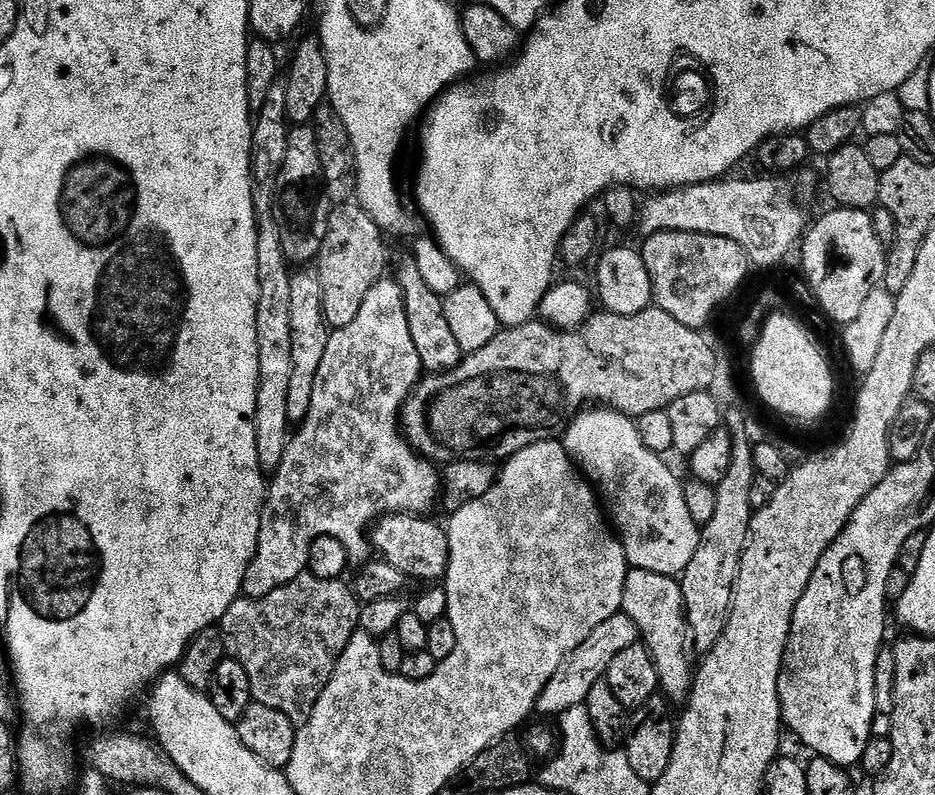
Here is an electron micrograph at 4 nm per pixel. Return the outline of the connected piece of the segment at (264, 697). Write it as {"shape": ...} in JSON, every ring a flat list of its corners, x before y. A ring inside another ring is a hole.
{"shape":[[305,574,286,582,286,586,278,586,278,590,270,590,270,594,262,598,241,595,230,610,226,610,218,625,225,653,236,660,250,678,253,701,270,706,270,710,282,710,282,714,297,726,306,723,310,714,314,714,322,690,326,690,350,638,360,626,362,605,356,598,353,585,344,583,343,579,327,580]]}

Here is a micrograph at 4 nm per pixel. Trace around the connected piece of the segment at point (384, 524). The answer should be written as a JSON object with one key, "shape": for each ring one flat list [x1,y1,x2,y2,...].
{"shape":[[405,514,402,516,385,516,376,521,370,532,370,544,376,548,379,555,390,566,402,570,413,581,440,582,447,574,447,564,450,562,450,542,448,533,443,527,436,525,420,514]]}

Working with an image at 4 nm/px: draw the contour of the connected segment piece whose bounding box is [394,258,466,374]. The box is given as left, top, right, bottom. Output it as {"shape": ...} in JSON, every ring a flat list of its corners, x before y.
{"shape":[[406,258,400,264,400,269,394,273,396,285,402,290,402,298,406,306,406,323,410,325,410,338,414,338,414,350,418,350,421,369,428,374,439,374,454,370,463,362,465,352,462,346,458,346,458,341,454,339,454,334,450,331,450,326,446,323,446,310,444,309,444,297,439,296,430,287,426,286,425,279,422,278,421,271,412,258]]}

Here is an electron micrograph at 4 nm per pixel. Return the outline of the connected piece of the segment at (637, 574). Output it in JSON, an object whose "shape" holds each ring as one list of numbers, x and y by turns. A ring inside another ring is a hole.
{"shape":[[632,568,622,594,622,612,630,618,630,622,634,622,639,639,654,658,659,691,669,701,687,701,688,694,692,691,694,664,688,661,690,633,688,620,684,616,684,599,679,579]]}

